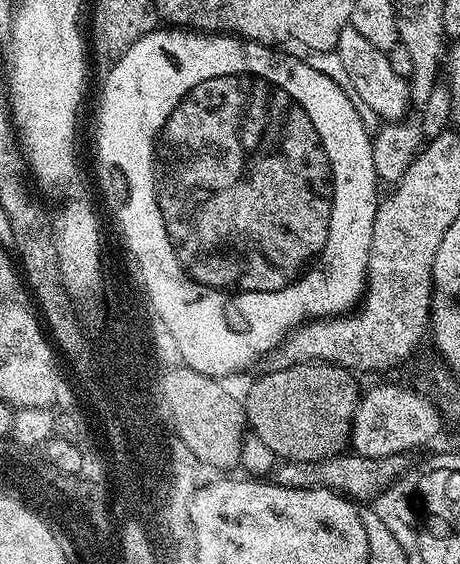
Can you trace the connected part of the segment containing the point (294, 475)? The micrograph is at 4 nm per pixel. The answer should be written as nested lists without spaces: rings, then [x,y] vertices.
[[[342,453],[330,455],[327,459],[321,459],[317,463],[304,463],[287,459],[278,462],[271,472],[272,482],[290,487],[291,489],[311,489],[312,487],[325,487],[328,491],[334,491],[344,495],[358,504],[365,505],[368,499],[377,499],[384,496],[389,488],[397,482],[398,456],[385,456],[378,459],[365,457],[356,453]]]

